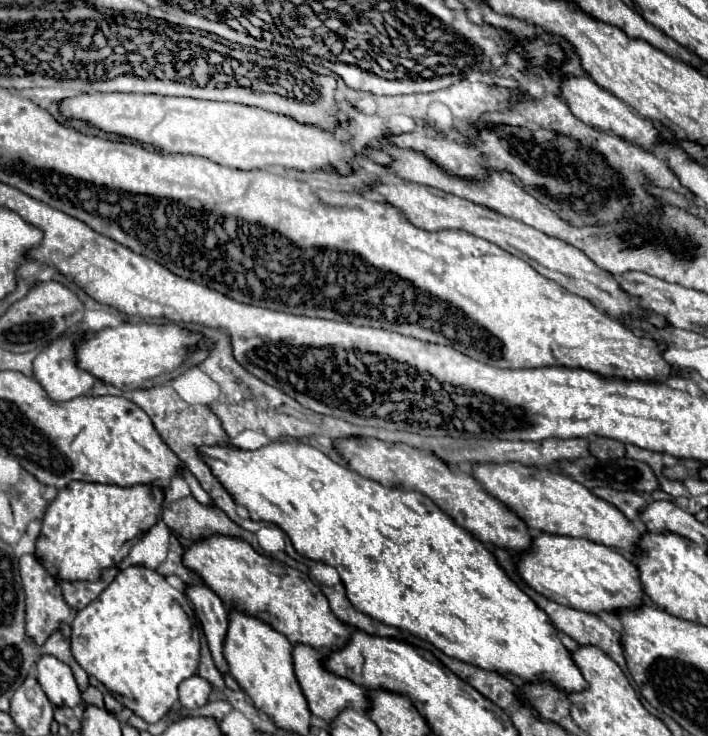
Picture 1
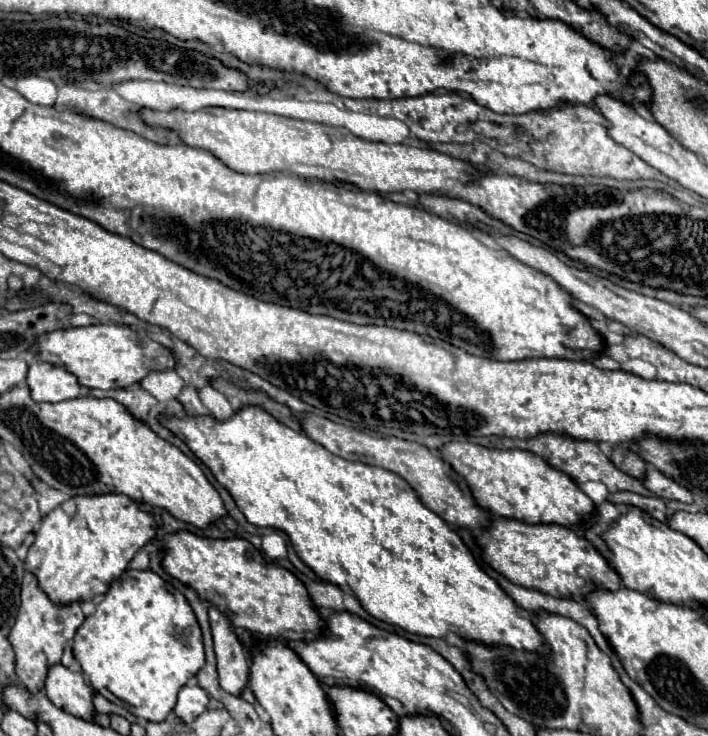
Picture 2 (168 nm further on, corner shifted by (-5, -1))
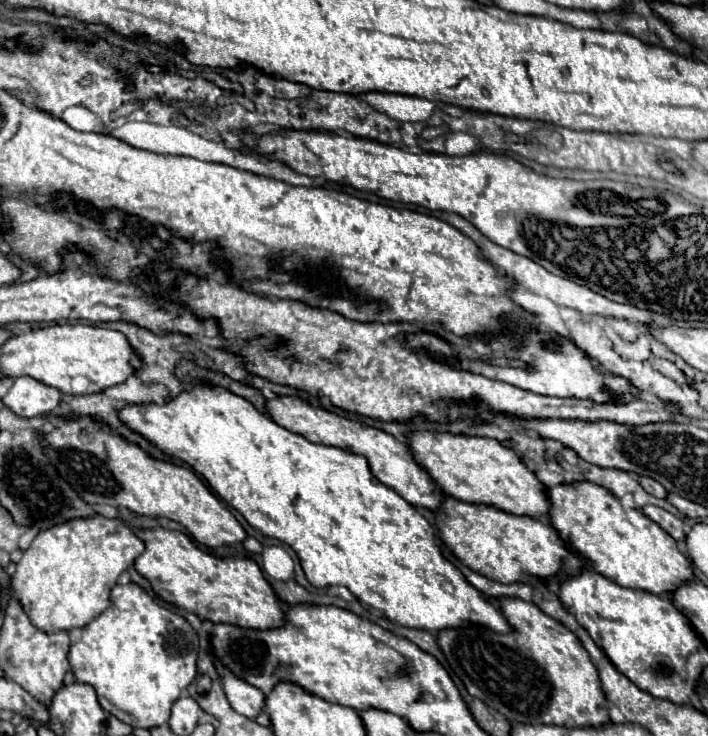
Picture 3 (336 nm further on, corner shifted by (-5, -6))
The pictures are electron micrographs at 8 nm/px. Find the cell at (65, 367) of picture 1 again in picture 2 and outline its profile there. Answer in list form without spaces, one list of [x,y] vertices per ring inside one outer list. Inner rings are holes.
[[[40,359],[30,365],[26,383],[32,391],[34,401],[58,403],[80,395],[80,383],[76,375],[72,375],[64,367],[58,367]]]

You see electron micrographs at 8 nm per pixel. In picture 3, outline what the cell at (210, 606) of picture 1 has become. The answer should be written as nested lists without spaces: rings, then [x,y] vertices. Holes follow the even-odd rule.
[[[228,670],[222,678],[222,688],[232,708],[242,716],[256,720],[256,716],[264,710],[266,694],[260,692],[258,688],[252,688],[250,684],[244,684],[244,680],[236,680],[236,676],[232,676],[232,672]]]

